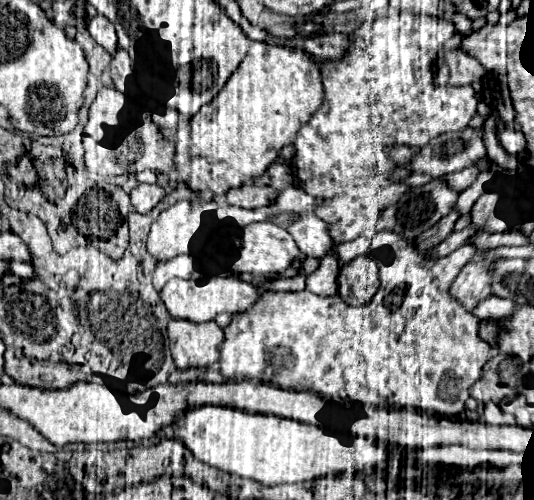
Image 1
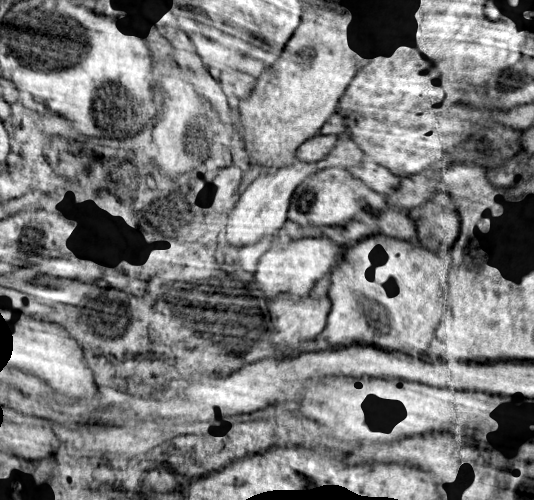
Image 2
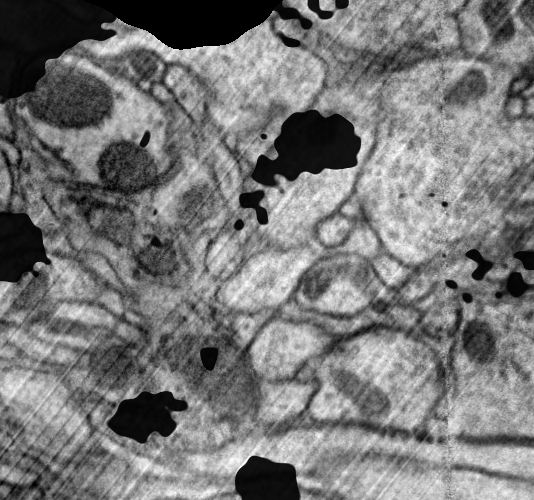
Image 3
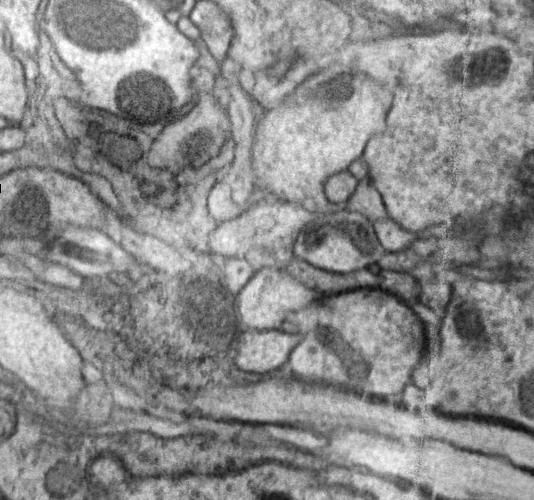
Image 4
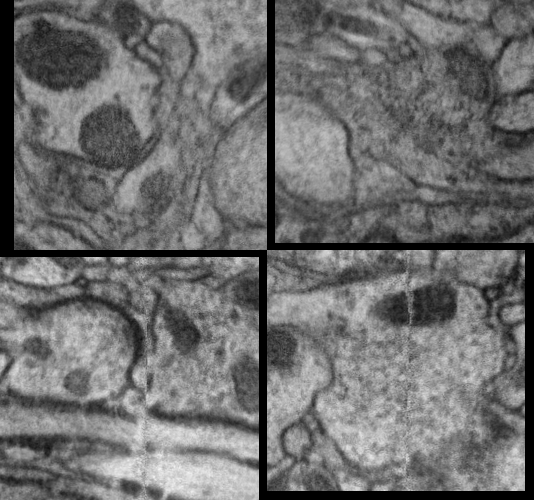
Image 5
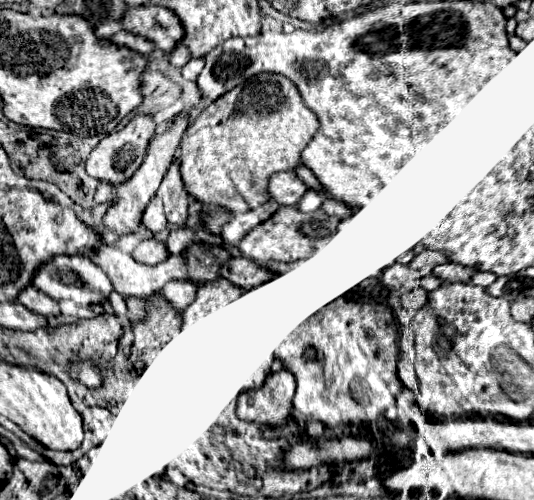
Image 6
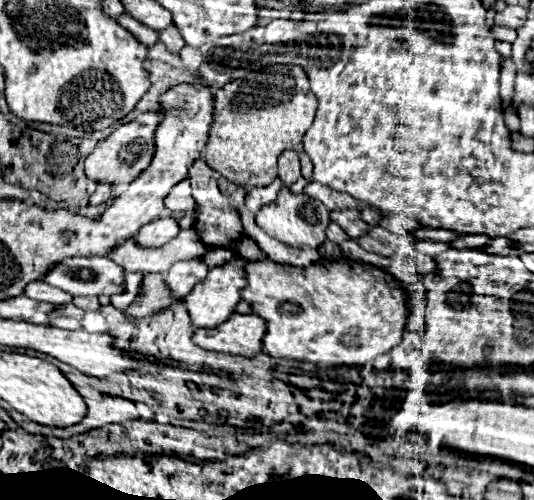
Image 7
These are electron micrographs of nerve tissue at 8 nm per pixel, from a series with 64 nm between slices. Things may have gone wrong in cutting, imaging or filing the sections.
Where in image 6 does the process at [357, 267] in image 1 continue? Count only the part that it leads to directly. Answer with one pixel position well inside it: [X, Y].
[414, 300]

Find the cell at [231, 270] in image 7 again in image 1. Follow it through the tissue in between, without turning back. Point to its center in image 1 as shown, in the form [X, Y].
[200, 301]

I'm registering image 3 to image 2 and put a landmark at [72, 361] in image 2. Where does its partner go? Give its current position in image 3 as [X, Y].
[69, 402]

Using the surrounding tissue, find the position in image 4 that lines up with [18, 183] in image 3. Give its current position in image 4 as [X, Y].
[32, 98]

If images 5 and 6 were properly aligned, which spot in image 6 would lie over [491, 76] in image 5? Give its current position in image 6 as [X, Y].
[187, 316]

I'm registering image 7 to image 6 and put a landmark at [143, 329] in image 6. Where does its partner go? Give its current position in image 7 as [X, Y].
[147, 311]

